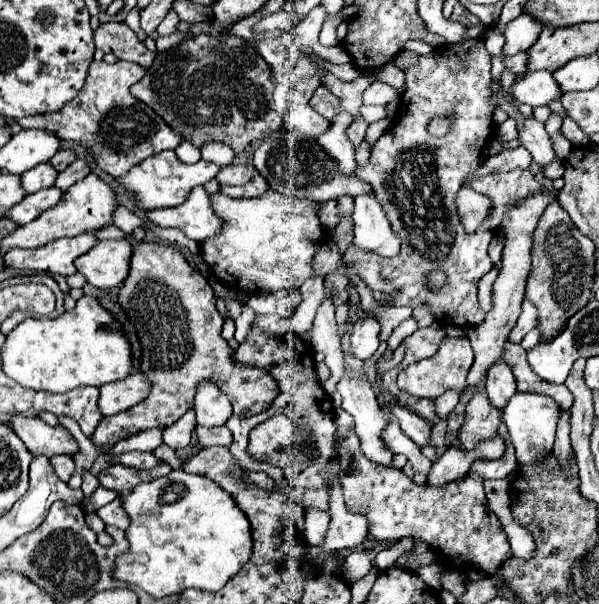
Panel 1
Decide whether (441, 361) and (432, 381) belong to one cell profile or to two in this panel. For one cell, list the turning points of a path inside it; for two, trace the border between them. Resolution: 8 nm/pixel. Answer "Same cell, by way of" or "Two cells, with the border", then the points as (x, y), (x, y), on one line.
Same cell, by way of (438, 371)

